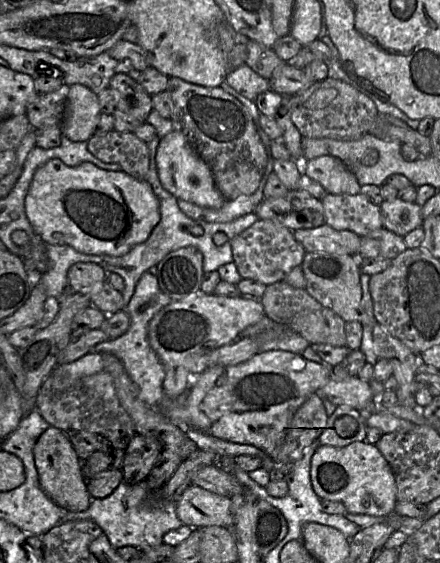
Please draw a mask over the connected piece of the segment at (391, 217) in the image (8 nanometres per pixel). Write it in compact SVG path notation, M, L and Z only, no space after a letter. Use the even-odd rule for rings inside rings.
M399 198L384 200L380 205L383 228L404 237L421 227L422 207L417 202L406 202Z

